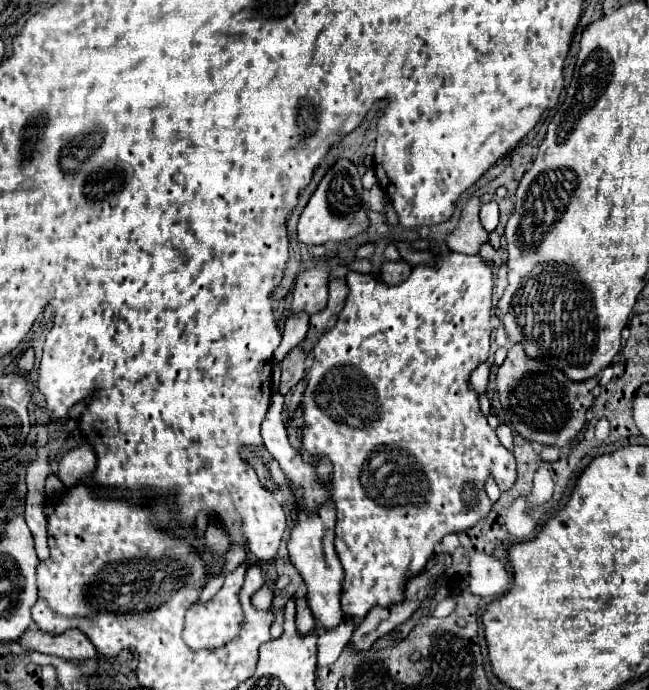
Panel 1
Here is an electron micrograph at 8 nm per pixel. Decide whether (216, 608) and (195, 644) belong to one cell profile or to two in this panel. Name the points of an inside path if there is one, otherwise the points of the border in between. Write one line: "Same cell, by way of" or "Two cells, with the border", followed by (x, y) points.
Same cell, by way of (212, 611), (197, 622)

